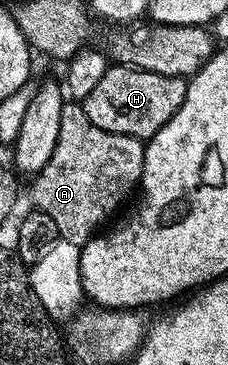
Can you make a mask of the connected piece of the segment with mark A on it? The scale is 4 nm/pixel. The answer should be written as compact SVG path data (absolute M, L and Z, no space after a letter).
M66 101L61 113L61 135L55 144L55 152L51 160L47 160L44 168L32 179L32 205L36 209L47 212L47 216L55 220L55 228L61 240L70 241L71 244L82 247L106 225L104 222L116 212L117 205L132 190L134 193L138 189L144 159L145 142L142 139L107 132L103 128L95 128L95 124L87 120L87 112L80 101Z

